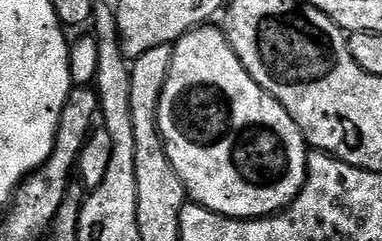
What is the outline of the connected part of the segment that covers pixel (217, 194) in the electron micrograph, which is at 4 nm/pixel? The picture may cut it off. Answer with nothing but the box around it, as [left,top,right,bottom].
[156,25,310,219]

